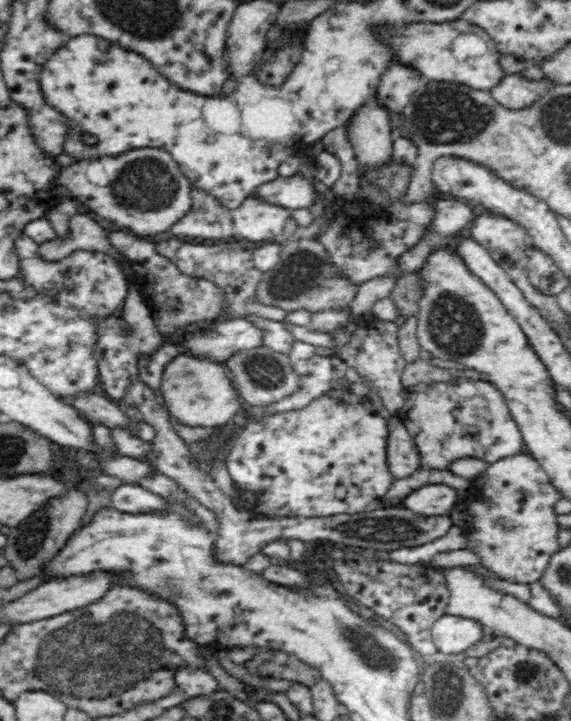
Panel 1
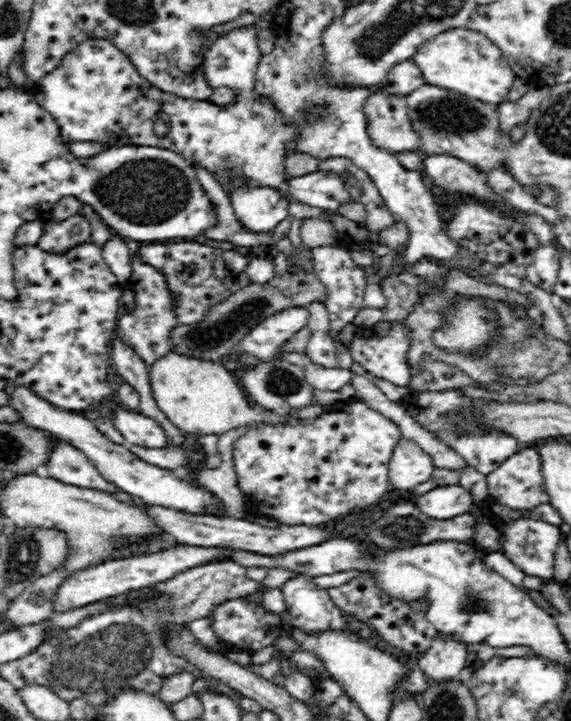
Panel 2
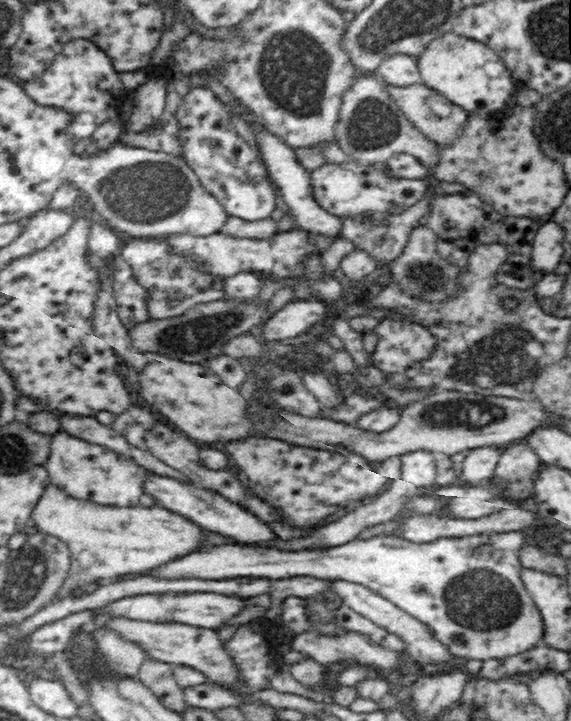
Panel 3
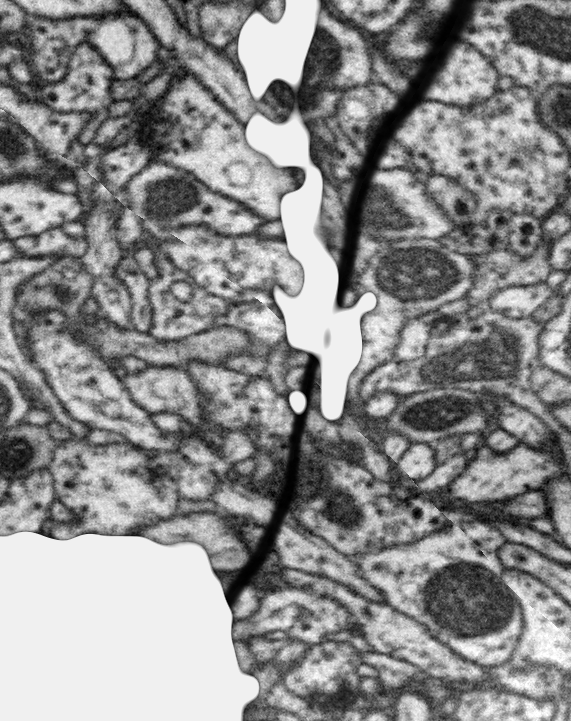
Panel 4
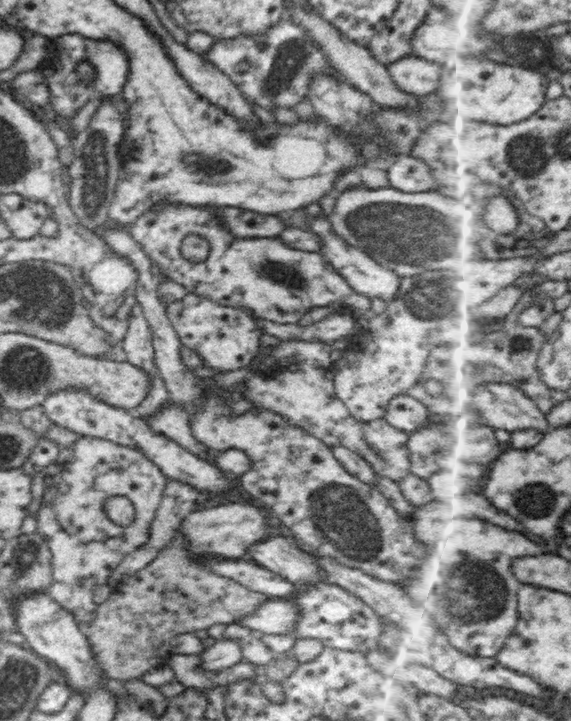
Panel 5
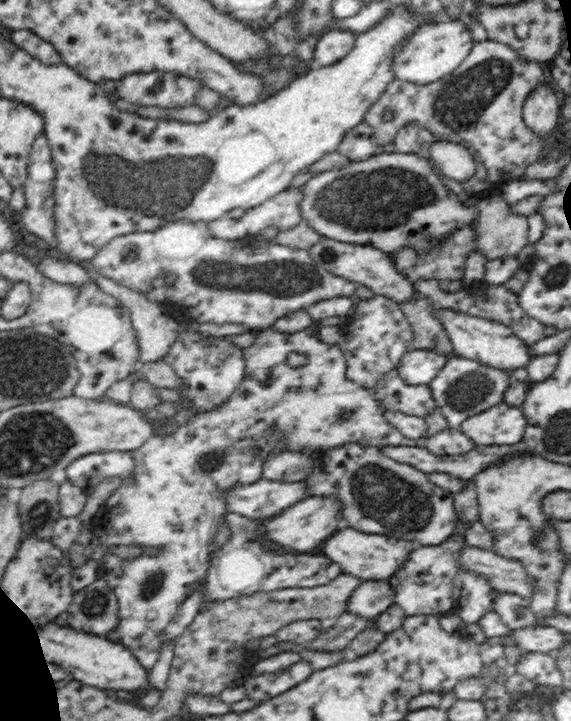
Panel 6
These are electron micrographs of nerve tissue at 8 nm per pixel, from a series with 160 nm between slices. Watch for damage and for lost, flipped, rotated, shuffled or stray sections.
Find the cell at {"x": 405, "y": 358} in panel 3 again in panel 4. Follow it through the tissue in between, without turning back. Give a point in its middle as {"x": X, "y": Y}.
{"x": 416, "y": 335}

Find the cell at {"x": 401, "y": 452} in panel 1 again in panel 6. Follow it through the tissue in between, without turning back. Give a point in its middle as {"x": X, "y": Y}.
{"x": 504, "y": 425}

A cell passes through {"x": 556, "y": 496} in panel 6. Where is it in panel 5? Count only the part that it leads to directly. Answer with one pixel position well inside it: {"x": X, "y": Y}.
{"x": 548, "y": 572}

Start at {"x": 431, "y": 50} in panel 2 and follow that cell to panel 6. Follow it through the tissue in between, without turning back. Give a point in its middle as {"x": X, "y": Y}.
{"x": 436, "y": 51}

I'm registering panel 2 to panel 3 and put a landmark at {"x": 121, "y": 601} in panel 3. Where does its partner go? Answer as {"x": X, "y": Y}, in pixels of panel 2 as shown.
{"x": 112, "y": 598}

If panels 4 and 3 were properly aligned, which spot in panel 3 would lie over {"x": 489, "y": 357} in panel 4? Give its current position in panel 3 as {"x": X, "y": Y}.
{"x": 498, "y": 365}

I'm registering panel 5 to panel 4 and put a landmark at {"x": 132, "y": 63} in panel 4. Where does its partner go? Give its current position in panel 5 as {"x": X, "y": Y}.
{"x": 126, "y": 70}

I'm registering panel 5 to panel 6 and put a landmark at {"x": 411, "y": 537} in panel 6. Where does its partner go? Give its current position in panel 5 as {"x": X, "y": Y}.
{"x": 356, "y": 571}

